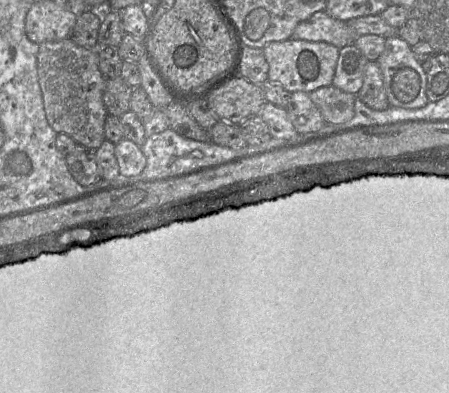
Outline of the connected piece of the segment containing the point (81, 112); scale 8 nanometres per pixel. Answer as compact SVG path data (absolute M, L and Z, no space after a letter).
M70 37L41 43L37 54L37 72L45 114L50 126L57 133L69 135L77 144L97 149L105 140L104 123L108 116L103 102L106 78L99 69L97 49L79 46Z

